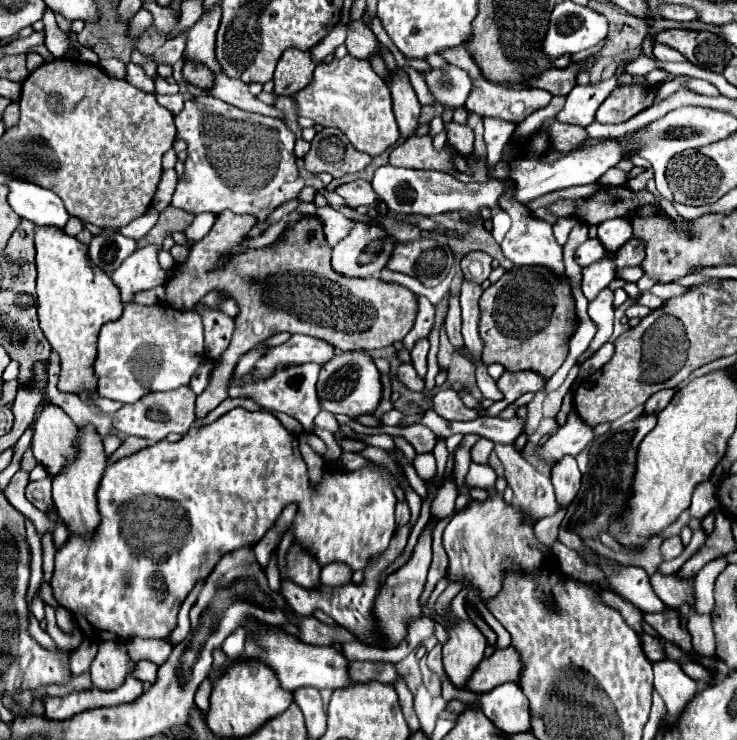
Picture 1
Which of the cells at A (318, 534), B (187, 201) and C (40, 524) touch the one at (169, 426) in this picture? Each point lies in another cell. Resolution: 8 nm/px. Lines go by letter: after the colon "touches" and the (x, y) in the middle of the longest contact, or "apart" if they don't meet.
A: touches (157, 441)
B: apart
C: apart

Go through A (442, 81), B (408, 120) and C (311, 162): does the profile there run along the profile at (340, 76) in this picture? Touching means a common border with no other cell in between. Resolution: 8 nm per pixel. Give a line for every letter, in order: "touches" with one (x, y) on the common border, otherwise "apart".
A: apart
B: touches (393, 110)
C: touches (349, 140)

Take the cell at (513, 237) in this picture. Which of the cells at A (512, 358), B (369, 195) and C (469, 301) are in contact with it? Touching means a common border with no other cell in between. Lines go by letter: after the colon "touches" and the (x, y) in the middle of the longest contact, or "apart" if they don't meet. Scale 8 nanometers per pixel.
A: touches (543, 267)
B: apart
C: apart

